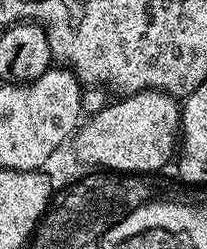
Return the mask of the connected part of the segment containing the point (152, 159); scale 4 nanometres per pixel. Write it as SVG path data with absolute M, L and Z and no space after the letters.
M158 89L129 93L124 100L110 102L86 122L90 128L80 138L84 158L100 163L100 169L121 174L156 174L175 155L180 132L179 101Z

